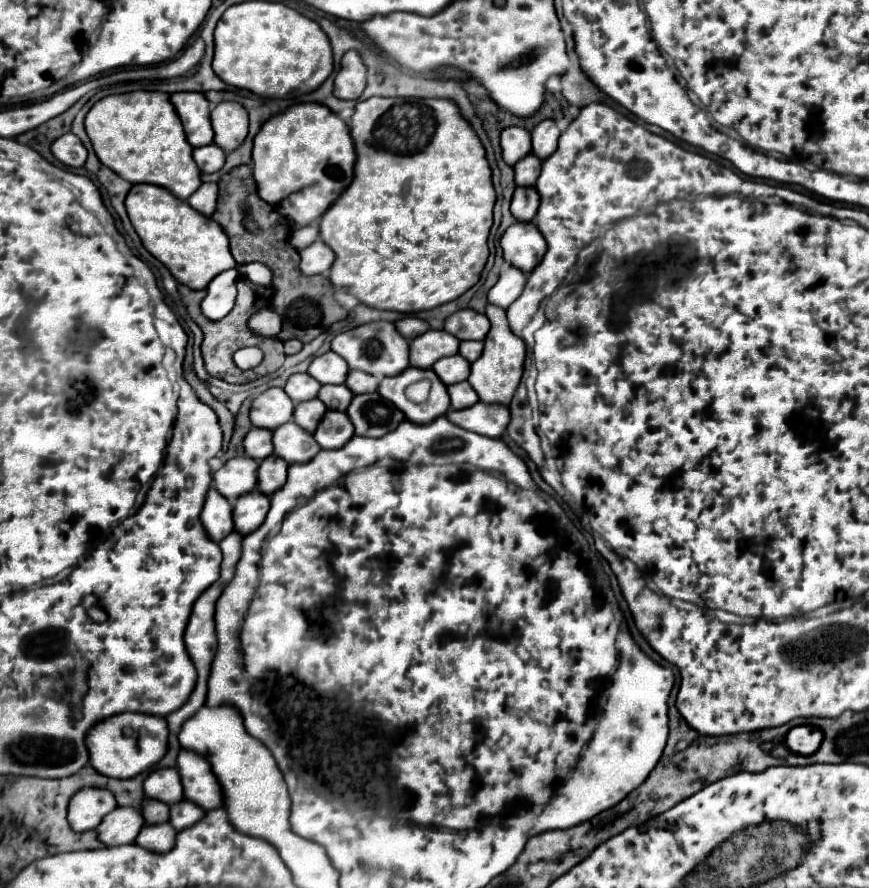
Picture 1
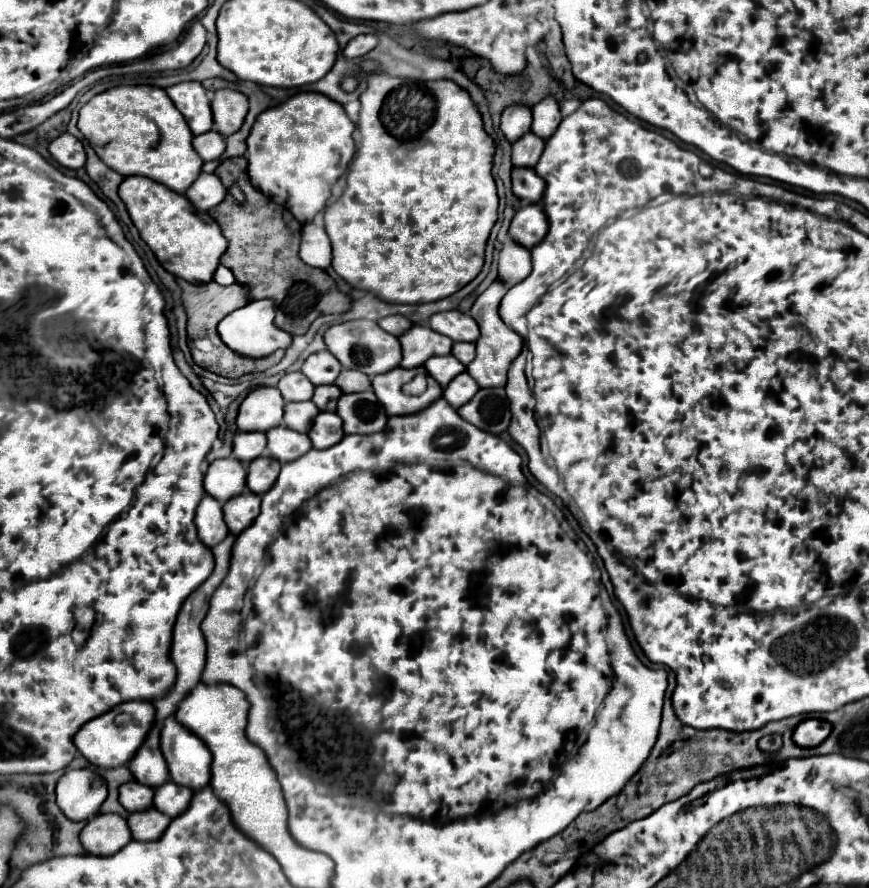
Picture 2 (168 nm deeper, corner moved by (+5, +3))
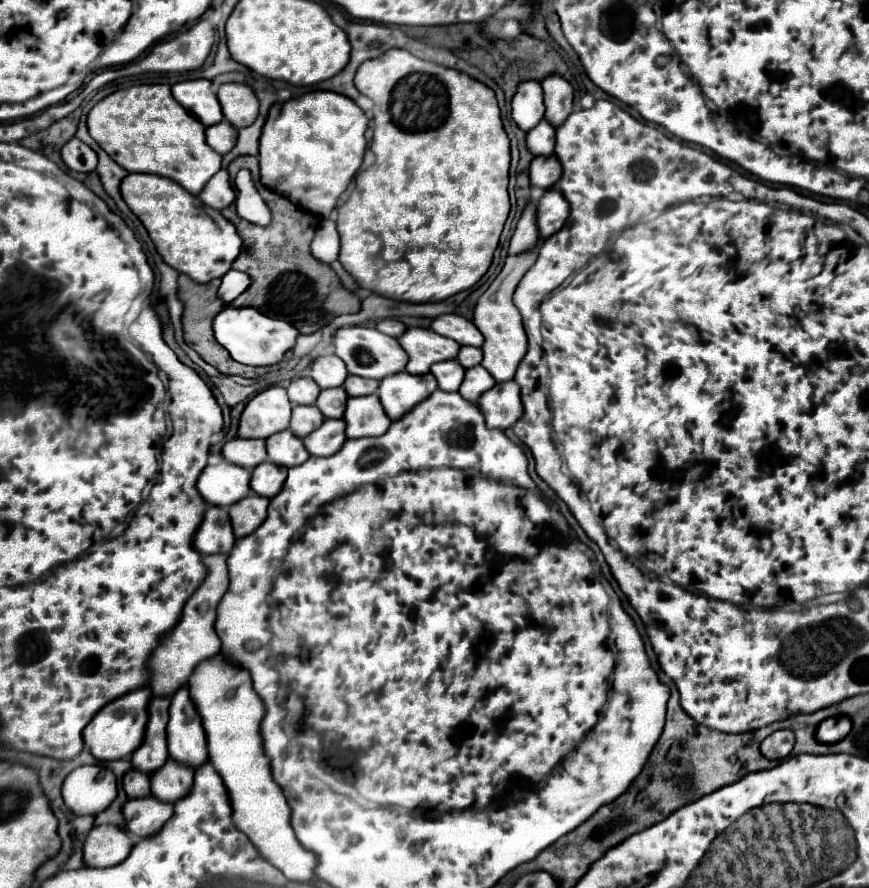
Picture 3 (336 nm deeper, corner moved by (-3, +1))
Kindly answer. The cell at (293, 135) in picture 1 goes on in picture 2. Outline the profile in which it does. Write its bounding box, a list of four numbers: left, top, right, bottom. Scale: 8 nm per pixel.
[247,92,355,224]

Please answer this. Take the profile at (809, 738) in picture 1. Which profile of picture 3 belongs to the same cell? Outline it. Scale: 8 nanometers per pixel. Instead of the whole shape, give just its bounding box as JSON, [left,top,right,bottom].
[815,716,851,744]

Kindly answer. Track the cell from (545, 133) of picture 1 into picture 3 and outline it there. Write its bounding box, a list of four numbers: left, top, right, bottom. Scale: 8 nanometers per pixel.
[541,74,573,128]

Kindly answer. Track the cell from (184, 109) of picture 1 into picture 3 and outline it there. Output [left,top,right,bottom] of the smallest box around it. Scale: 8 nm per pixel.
[173,80,223,126]

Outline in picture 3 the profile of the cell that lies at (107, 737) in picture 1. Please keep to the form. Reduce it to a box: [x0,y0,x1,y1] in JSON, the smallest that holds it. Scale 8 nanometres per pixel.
[83,688,151,762]

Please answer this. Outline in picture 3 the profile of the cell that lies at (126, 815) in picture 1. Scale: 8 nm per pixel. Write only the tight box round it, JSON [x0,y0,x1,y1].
[83,824,133,868]

